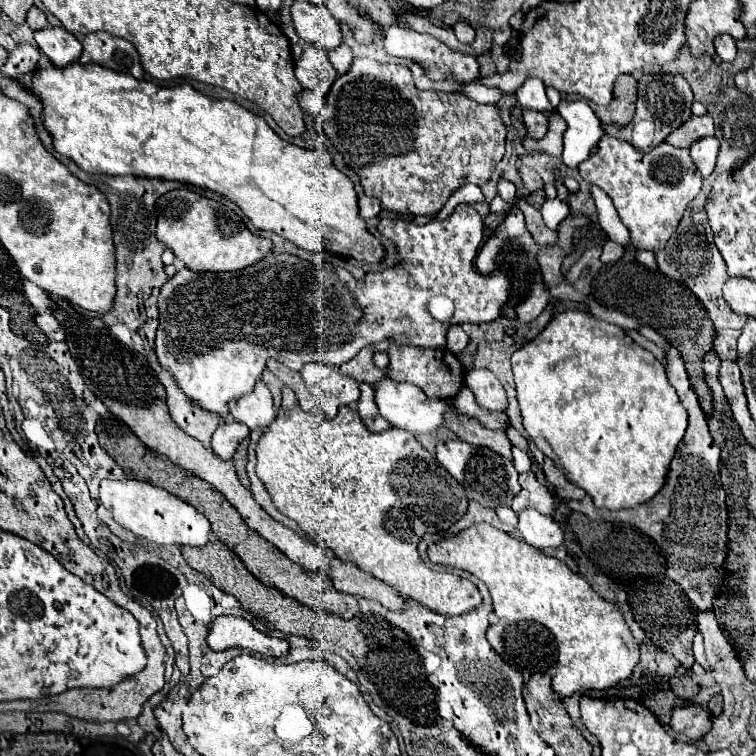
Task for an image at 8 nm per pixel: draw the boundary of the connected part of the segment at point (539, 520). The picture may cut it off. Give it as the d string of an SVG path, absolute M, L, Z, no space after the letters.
M525 509L519 513L517 529L523 541L539 551L555 549L565 543L565 531L561 529L561 525L535 509Z

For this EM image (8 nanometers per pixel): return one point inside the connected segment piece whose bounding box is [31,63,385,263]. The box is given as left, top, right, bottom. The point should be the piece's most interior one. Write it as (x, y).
(109, 123)

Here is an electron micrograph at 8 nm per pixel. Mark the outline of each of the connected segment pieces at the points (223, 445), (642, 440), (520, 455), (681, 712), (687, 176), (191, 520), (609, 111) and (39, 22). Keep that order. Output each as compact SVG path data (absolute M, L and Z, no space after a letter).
M227 421L221 423L217 427L217 431L213 433L213 441L211 441L211 449L219 459L229 461L235 453L235 449L239 447L239 443L249 435L249 429L237 421Z
M563 311L533 341L511 355L511 367L525 431L571 483L593 497L595 505L627 509L649 501L661 489L689 417L667 381L665 367L621 327L587 311Z
M513 447L513 465L519 473L523 473L523 471L529 471L533 463L531 463L531 457L525 451L521 451L519 447Z
M685 705L673 709L671 727L677 733L685 733L691 741L703 739L711 729L711 713L701 705Z
M611 135L601 139L597 155L579 165L579 173L585 181L601 187L613 199L621 223L629 229L631 245L637 251L653 253L667 245L687 205L699 195L703 185L701 173L689 157L689 149L661 143L649 153L641 153L627 141L619 141Z
M121 479L121 481L101 481L101 503L113 513L115 521L133 531L137 537L145 537L147 541L159 545L191 545L203 547L209 541L209 521L189 503L177 499L169 491L155 487L151 483Z
M623 75L615 83L615 99L611 101L609 107L599 107L591 105L595 115L609 125L629 125L635 113L635 103L637 103L637 81L631 75Z
M31 7L29 13L27 13L27 25L29 25L33 31L39 31L39 29L47 27L47 19L45 19L45 15L43 15L37 7Z

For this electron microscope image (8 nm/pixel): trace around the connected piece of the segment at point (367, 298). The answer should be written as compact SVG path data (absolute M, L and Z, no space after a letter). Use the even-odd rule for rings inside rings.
M459 205L445 221L415 225L403 219L381 219L377 231L391 239L399 253L399 263L383 271L365 273L363 279L351 277L337 267L333 273L321 275L321 263L311 263L295 255L267 255L259 263L233 273L193 273L191 269L177 271L159 293L159 329L155 353L165 371L169 371L185 393L185 397L217 415L221 421L229 415L229 401L253 389L261 379L267 357L273 357L289 369L301 371L307 363L341 365L353 359L363 347L393 339L399 343L411 341L419 347L445 347L445 335L453 323L487 323L499 317L501 305L511 293L509 269L519 263L517 253L507 253L503 267L493 275L481 275L475 269L475 257L483 245L483 225L479 213L471 205ZM433 295L447 295L455 303L455 313L449 321L439 323L427 309Z

